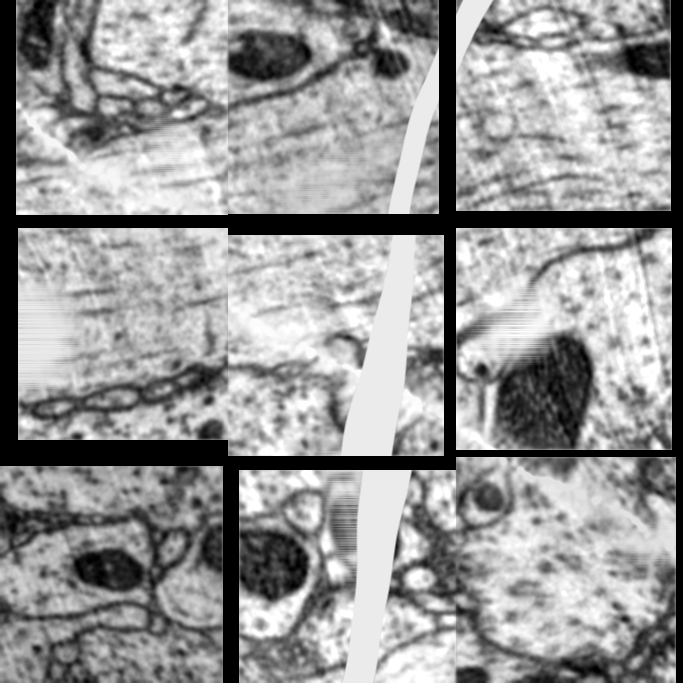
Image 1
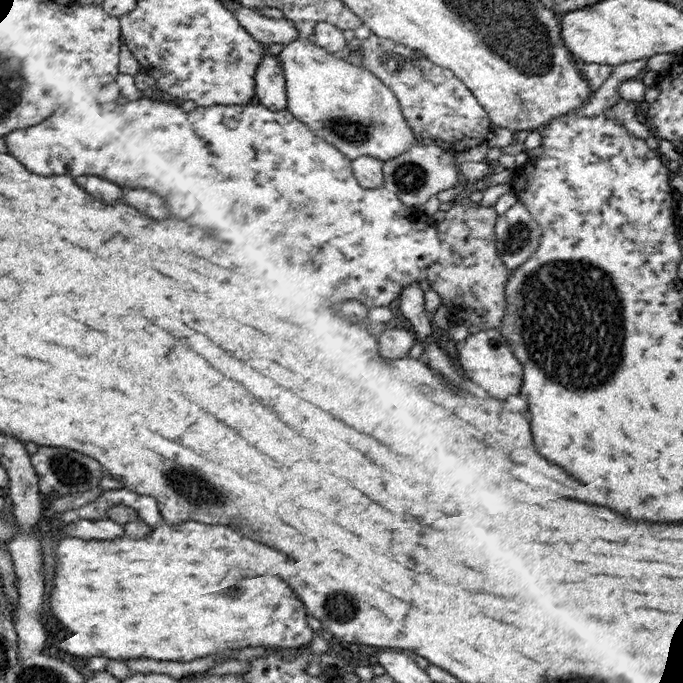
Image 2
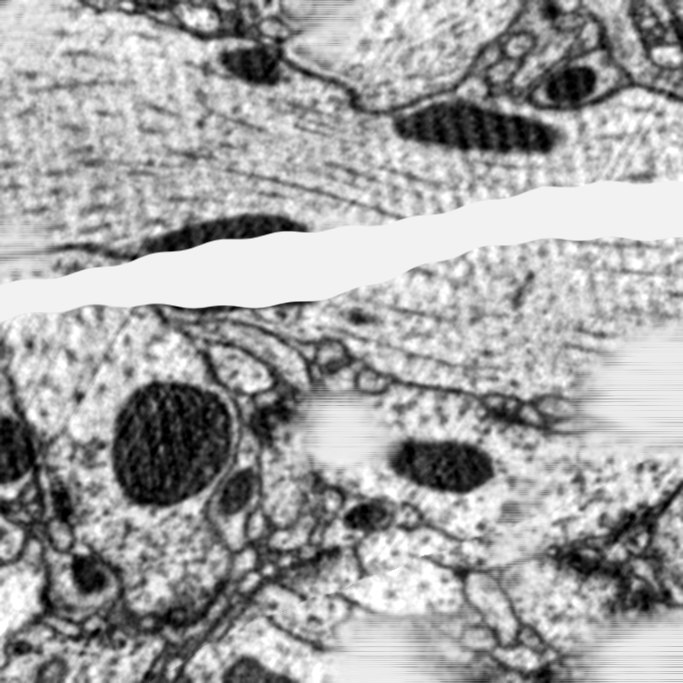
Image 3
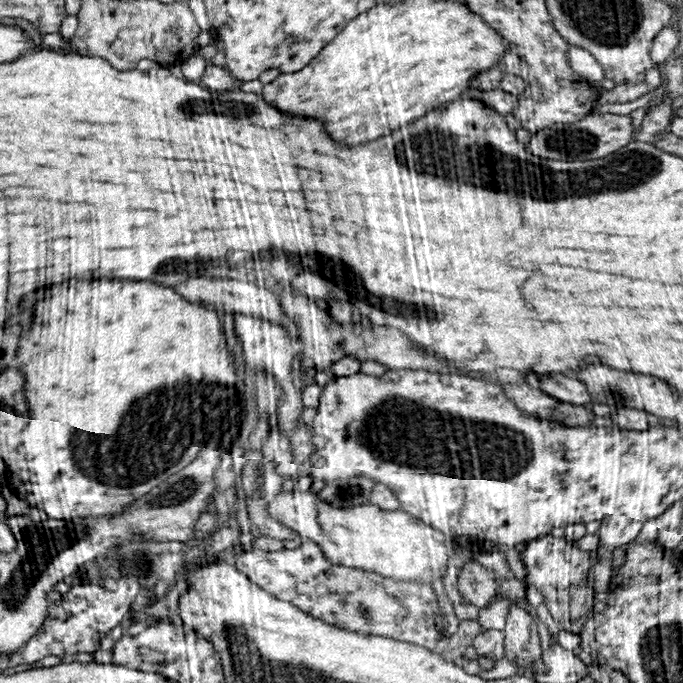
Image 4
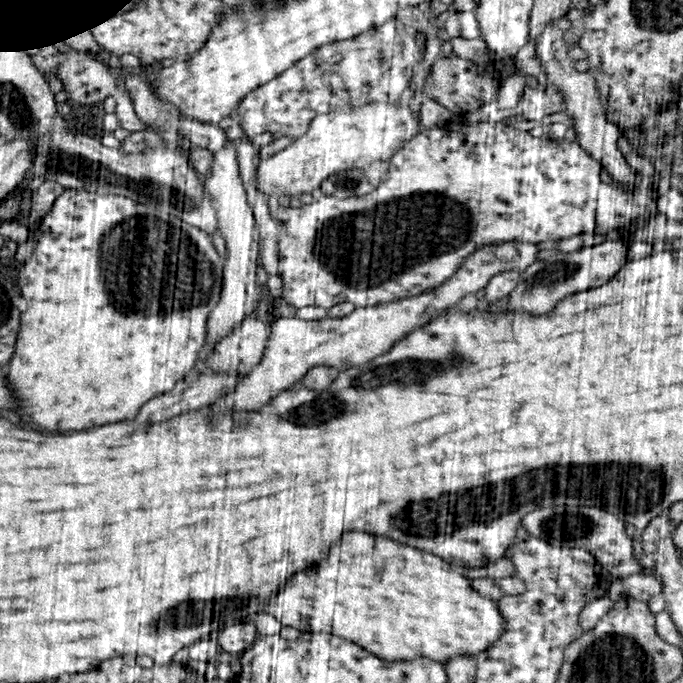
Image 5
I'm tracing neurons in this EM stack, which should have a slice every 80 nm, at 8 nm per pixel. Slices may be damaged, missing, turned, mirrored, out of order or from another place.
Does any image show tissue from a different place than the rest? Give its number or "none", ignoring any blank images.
none

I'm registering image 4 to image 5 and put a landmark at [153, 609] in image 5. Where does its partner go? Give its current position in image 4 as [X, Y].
[157, 111]

